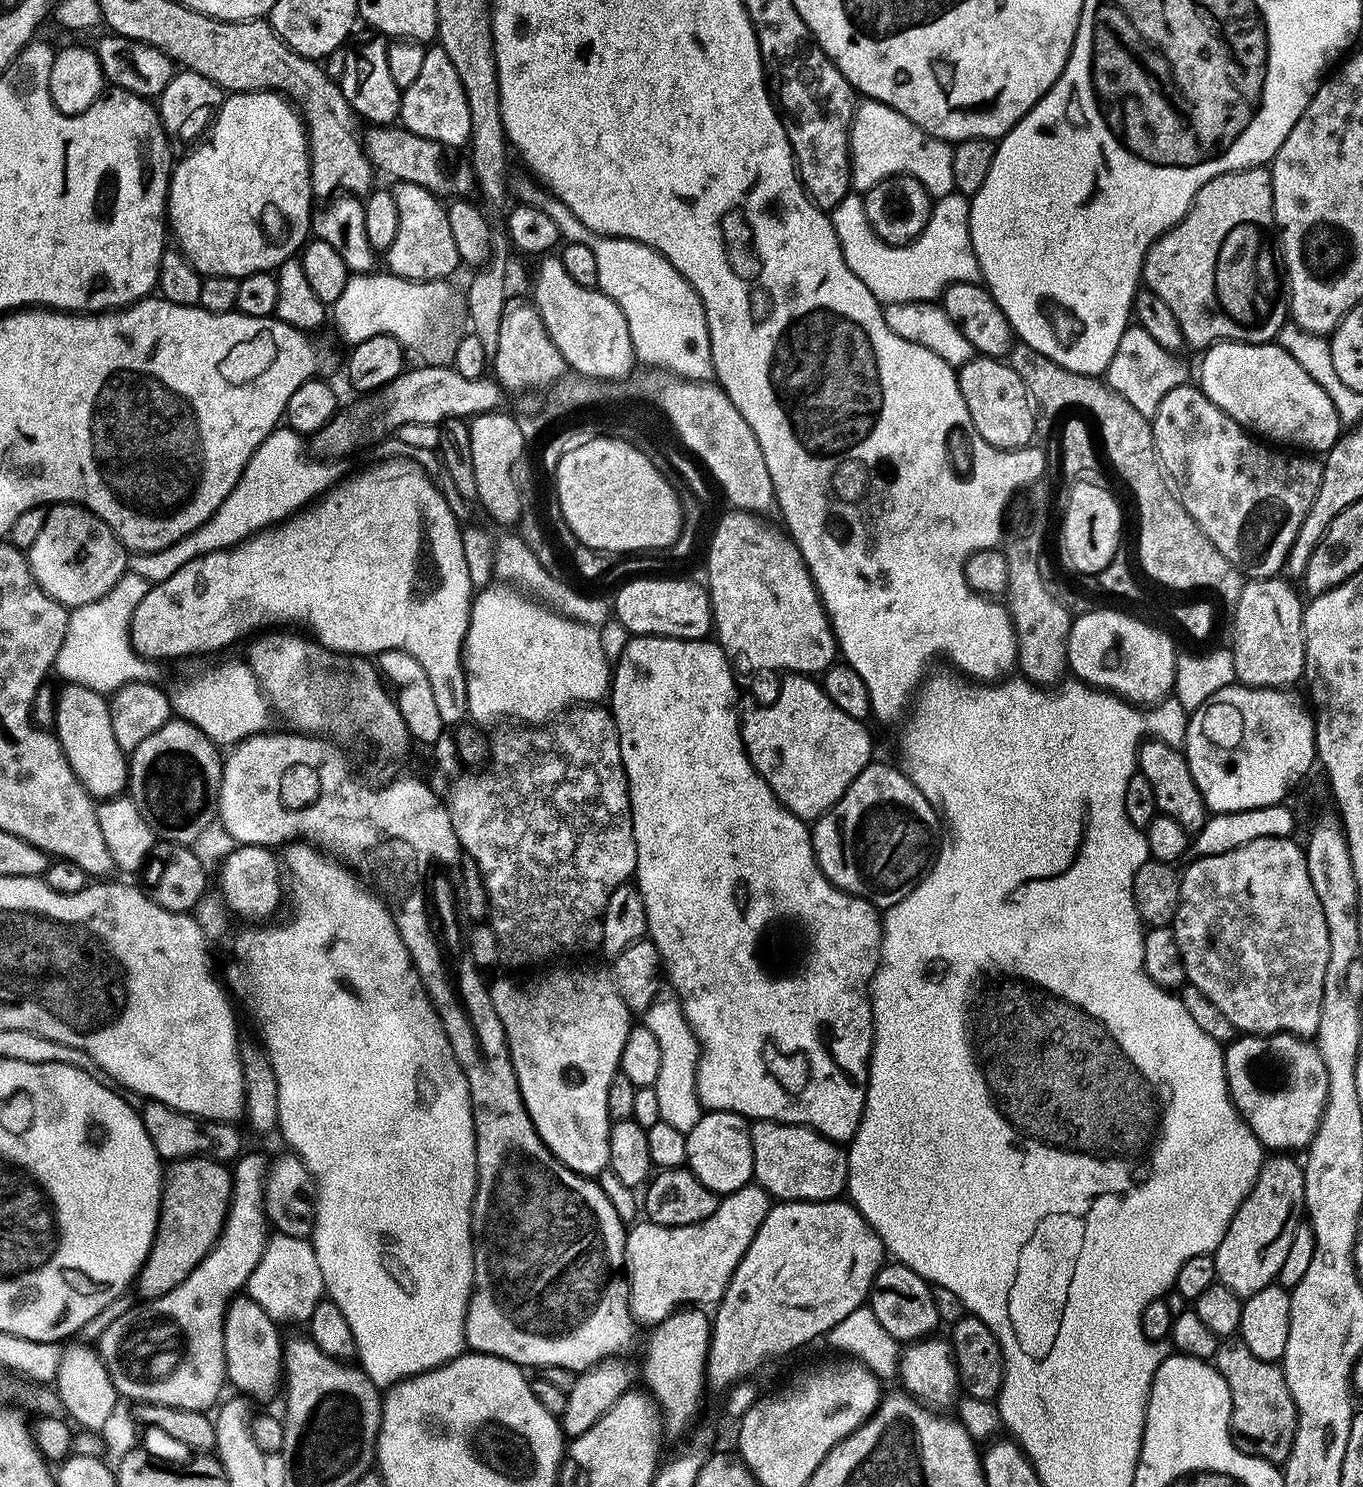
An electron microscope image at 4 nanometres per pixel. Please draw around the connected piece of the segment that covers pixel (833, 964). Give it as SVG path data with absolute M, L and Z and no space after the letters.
M632 636L619 660L615 661L610 681L610 711L618 726L622 762L628 775L636 843L634 883L646 906L647 935L658 946L667 979L672 979L671 987L680 997L686 1022L700 1044L696 1093L701 1109L737 1112L752 1122L774 1120L784 1124L803 1124L827 1139L848 1142L858 1130L868 1089L868 1059L872 1057L874 1031L870 993L876 970L880 967L880 949L884 943L882 916L877 905L860 896L852 896L828 881L816 861L809 825L778 799L750 762L740 737L735 679L737 677L727 654L719 643L708 638L671 640L669 636Z

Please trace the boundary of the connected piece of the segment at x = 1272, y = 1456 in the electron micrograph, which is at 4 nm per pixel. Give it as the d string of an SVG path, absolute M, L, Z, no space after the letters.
M1228 1338L1217 1347L1214 1367L1222 1374L1230 1390L1232 1435L1236 1447L1251 1456L1260 1456L1280 1466L1287 1460L1296 1433L1296 1407L1286 1386L1284 1369L1271 1360L1254 1358L1239 1338Z

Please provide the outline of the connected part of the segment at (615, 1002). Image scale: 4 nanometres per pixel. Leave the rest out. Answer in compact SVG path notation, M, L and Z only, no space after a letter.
M560 968L557 972L546 973L541 980L528 980L525 984L515 984L512 980L491 981L490 991L492 1005L502 1022L502 1030L506 1034L506 1042L510 1050L514 1074L518 1078L520 1093L524 1099L528 1117L532 1119L532 1125L536 1127L536 1133L540 1135L544 1145L570 1170L574 1170L583 1176L599 1177L599 1172L608 1168L608 1129L610 1121L606 1110L606 1090L610 1090L610 1078L614 1078L614 1074L620 1068L623 1047L626 1046L628 1033L634 1025L633 1013L620 993L620 987L616 985L613 973L611 971L603 972L600 968Z

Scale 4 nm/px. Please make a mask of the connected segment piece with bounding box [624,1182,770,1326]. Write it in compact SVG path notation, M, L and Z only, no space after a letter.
M753 1182L736 1192L727 1193L714 1214L697 1224L673 1228L651 1222L636 1224L633 1228L631 1225L624 1243L624 1268L628 1282L628 1308L632 1311L633 1321L640 1326L655 1326L681 1306L712 1306L720 1301L742 1254L746 1254L750 1242L754 1242L754 1234L758 1234L758 1226L762 1226L762 1218L766 1218L769 1207L770 1195Z

